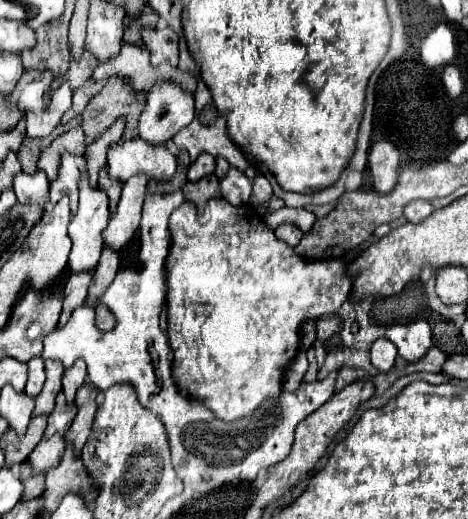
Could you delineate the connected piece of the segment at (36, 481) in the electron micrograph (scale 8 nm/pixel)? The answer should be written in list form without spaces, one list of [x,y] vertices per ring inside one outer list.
[[[28,461],[22,463],[22,475],[20,481],[24,485],[24,493],[22,493],[22,501],[40,497],[44,493],[44,475],[34,475],[28,467]]]

